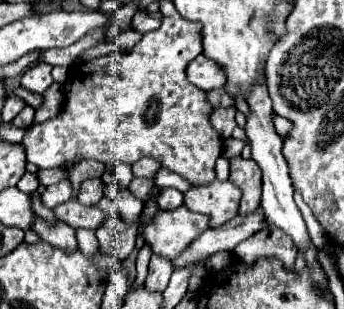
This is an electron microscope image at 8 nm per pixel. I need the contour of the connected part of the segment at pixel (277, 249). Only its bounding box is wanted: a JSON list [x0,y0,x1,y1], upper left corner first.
[233,229,297,267]

